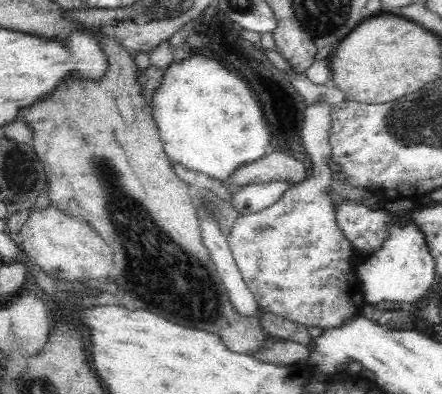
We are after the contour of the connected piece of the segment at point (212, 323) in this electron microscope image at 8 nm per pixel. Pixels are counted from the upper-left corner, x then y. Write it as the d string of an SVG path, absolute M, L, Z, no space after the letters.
M110 31L99 32L98 39L102 39L101 50L106 51L108 63L102 79L66 75L66 79L54 87L52 95L46 95L46 99L40 99L34 107L24 107L18 113L30 128L34 153L43 163L49 205L85 220L85 224L113 249L113 271L120 271L116 273L116 281L122 281L122 287L136 309L156 313L182 327L210 331L218 335L230 351L253 355L268 346L268 334L256 316L238 312L228 299L210 253L200 239L199 216L188 196L189 184L174 171L151 105L138 83L135 56L118 43Z

